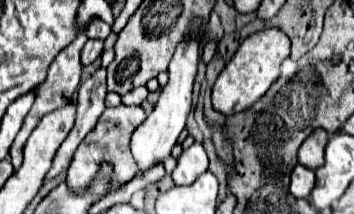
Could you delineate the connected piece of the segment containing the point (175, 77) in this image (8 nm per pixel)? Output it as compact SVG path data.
M193 28L187 34L187 40L183 40L175 50L175 56L169 64L169 82L161 90L159 102L155 104L153 112L145 118L145 122L137 126L137 130L131 136L131 154L139 168L137 176L145 174L155 164L163 164L163 160L171 156L171 150L177 144L181 130L185 128L187 114L191 112L191 90L193 90L193 78L197 72L197 64L199 64L199 38L197 38L197 30Z

